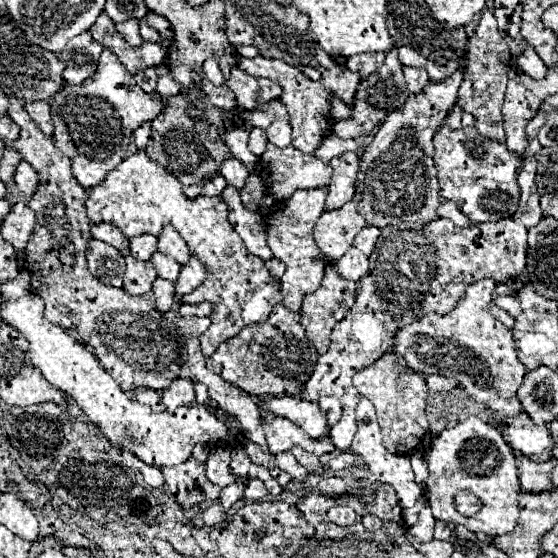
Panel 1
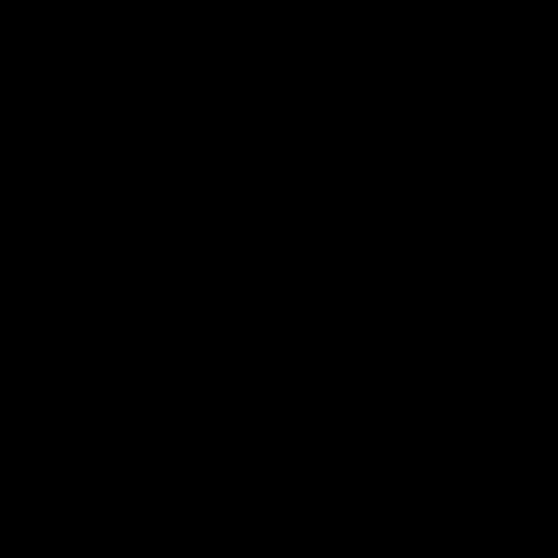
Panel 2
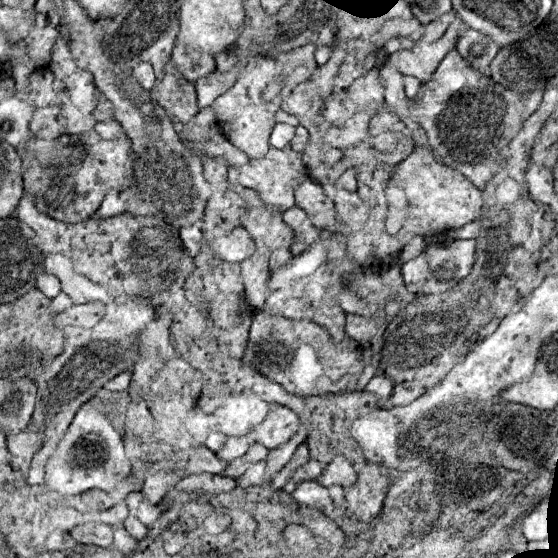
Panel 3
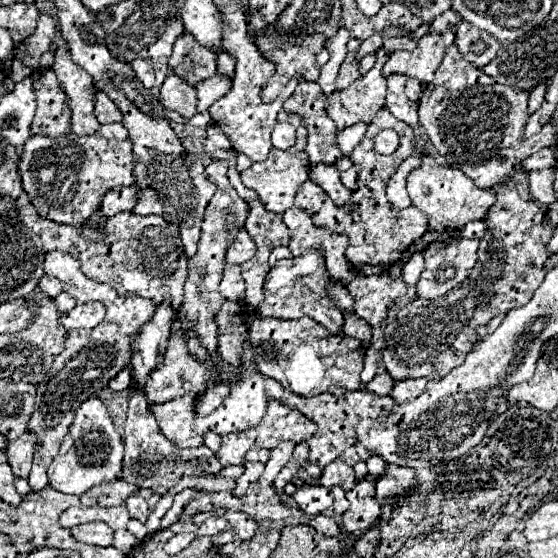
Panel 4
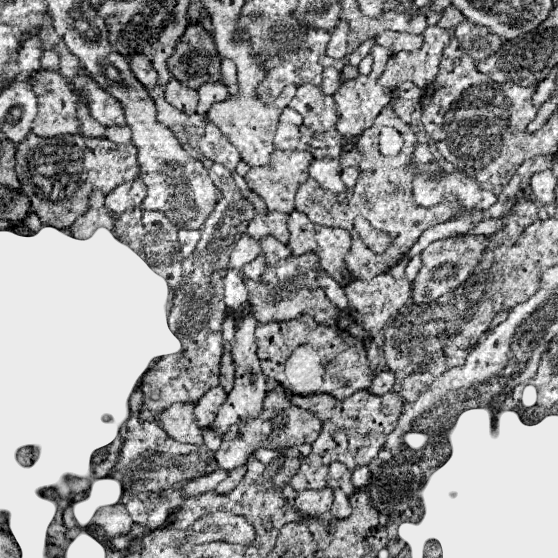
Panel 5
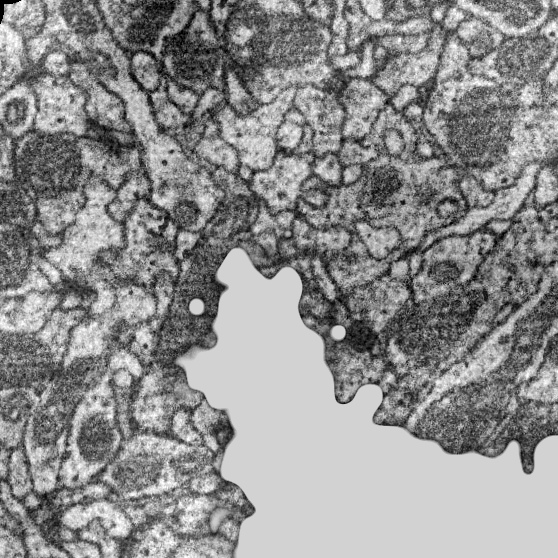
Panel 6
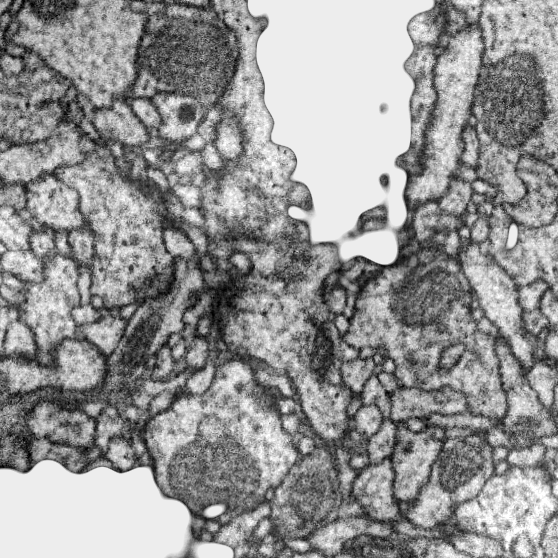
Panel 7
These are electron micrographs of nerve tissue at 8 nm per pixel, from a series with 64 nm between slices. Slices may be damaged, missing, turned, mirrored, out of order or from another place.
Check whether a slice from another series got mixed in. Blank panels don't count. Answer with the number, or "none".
7

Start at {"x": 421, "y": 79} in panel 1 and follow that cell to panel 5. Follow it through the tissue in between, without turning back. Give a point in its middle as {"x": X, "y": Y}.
{"x": 144, "y": 72}

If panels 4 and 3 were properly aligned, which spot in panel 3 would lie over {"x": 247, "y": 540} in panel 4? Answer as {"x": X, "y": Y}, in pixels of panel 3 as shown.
{"x": 247, "y": 540}

